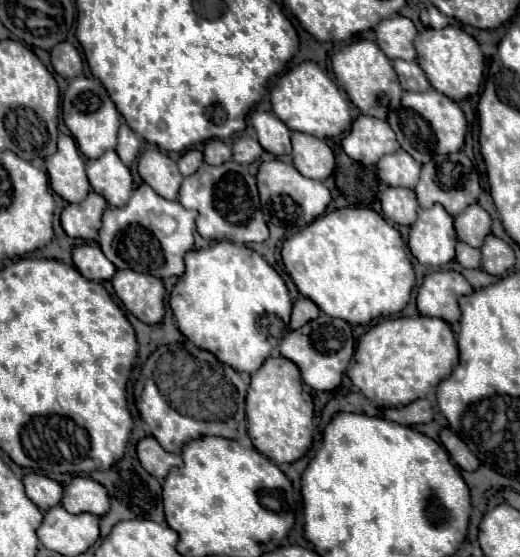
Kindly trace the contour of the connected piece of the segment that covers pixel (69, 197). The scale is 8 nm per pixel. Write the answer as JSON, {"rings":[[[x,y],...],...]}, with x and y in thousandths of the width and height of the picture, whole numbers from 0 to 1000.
{"rings":[[[115,241],[112,269],[88,284],[100,341],[127,363],[158,363],[173,345],[173,327],[162,309],[162,287],[138,244]]]}

